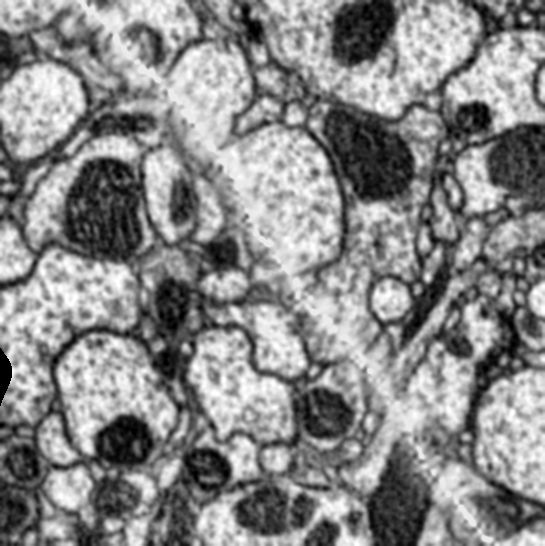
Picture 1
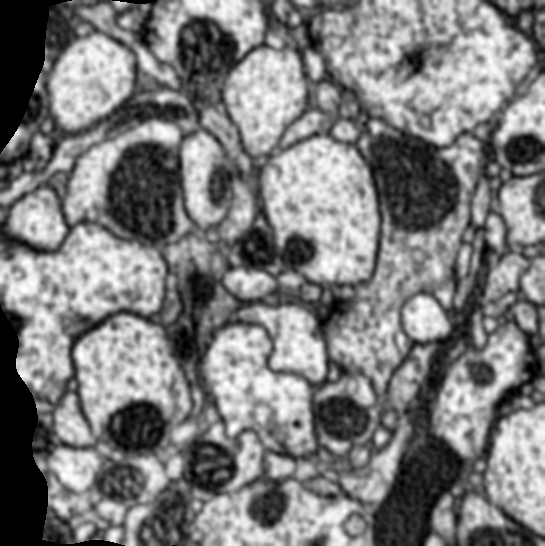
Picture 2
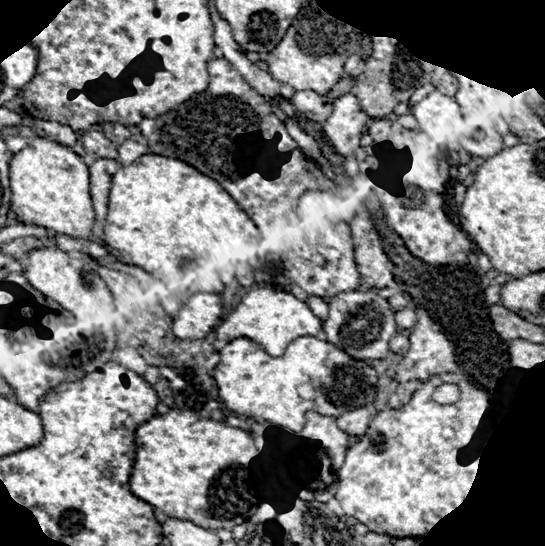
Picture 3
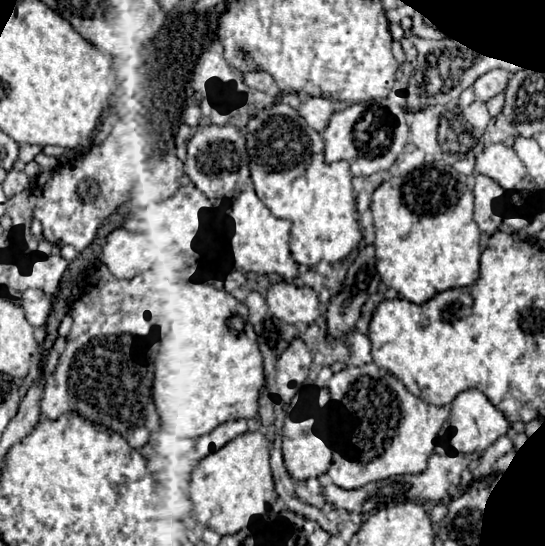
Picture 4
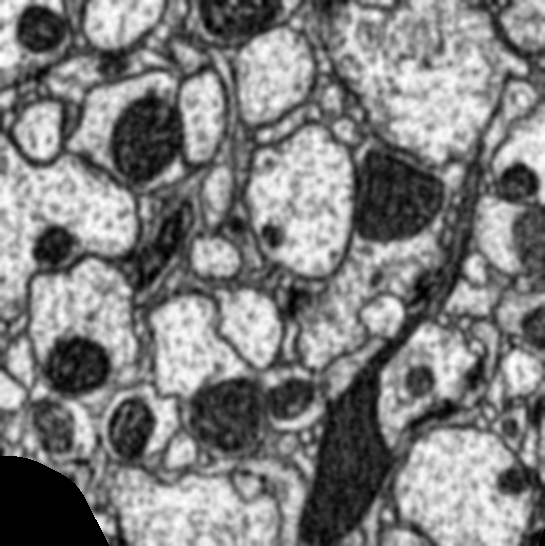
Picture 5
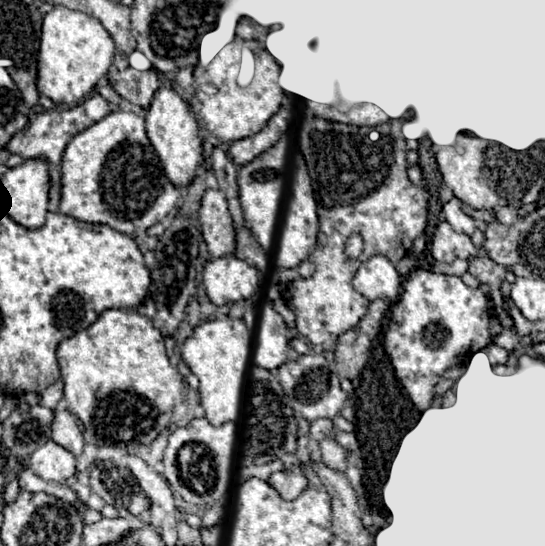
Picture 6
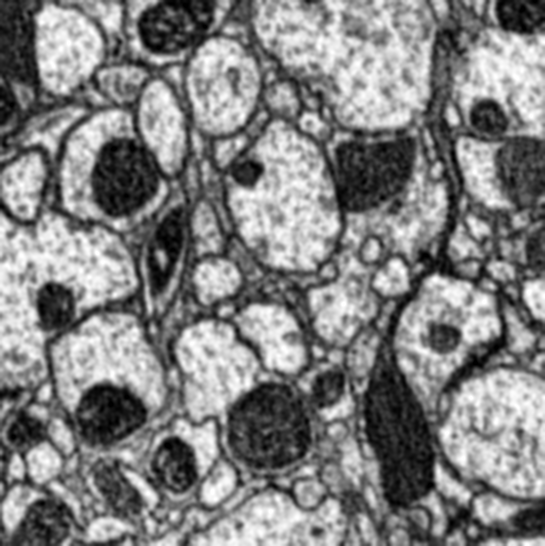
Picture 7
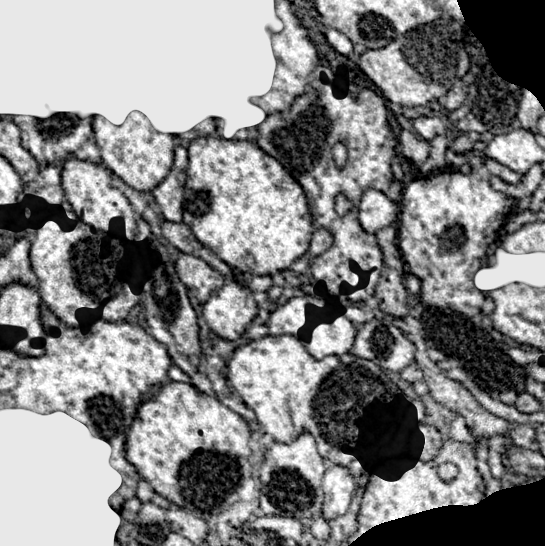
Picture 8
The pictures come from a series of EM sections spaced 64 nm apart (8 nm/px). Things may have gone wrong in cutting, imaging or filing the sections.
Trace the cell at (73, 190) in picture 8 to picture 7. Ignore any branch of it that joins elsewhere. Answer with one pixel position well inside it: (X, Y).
(162, 124)

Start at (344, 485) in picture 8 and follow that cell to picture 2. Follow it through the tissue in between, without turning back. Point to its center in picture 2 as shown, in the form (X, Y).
(275, 467)

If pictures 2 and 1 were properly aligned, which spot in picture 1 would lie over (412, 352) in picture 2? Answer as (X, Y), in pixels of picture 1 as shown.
(385, 331)

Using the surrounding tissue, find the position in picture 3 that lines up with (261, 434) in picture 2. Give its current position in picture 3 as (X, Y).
(318, 404)

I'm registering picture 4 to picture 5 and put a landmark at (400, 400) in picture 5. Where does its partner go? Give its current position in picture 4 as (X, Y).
(109, 172)

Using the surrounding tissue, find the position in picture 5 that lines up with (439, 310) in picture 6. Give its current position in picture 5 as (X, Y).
(432, 358)

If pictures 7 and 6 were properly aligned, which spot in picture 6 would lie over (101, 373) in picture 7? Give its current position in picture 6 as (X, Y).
(115, 376)

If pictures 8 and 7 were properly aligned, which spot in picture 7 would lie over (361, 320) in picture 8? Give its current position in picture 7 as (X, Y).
(323, 360)

